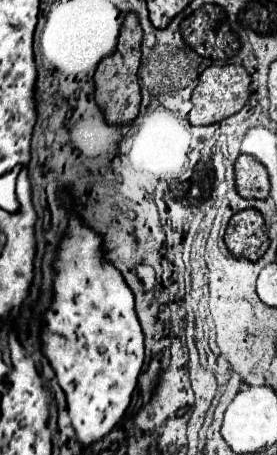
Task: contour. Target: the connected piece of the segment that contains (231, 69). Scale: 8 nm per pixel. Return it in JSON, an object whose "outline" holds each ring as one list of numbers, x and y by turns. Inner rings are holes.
{"outline":[[210,65,200,73,198,85,192,93,192,125,212,125,212,121,222,121,238,113,250,97,250,75,242,65]]}

